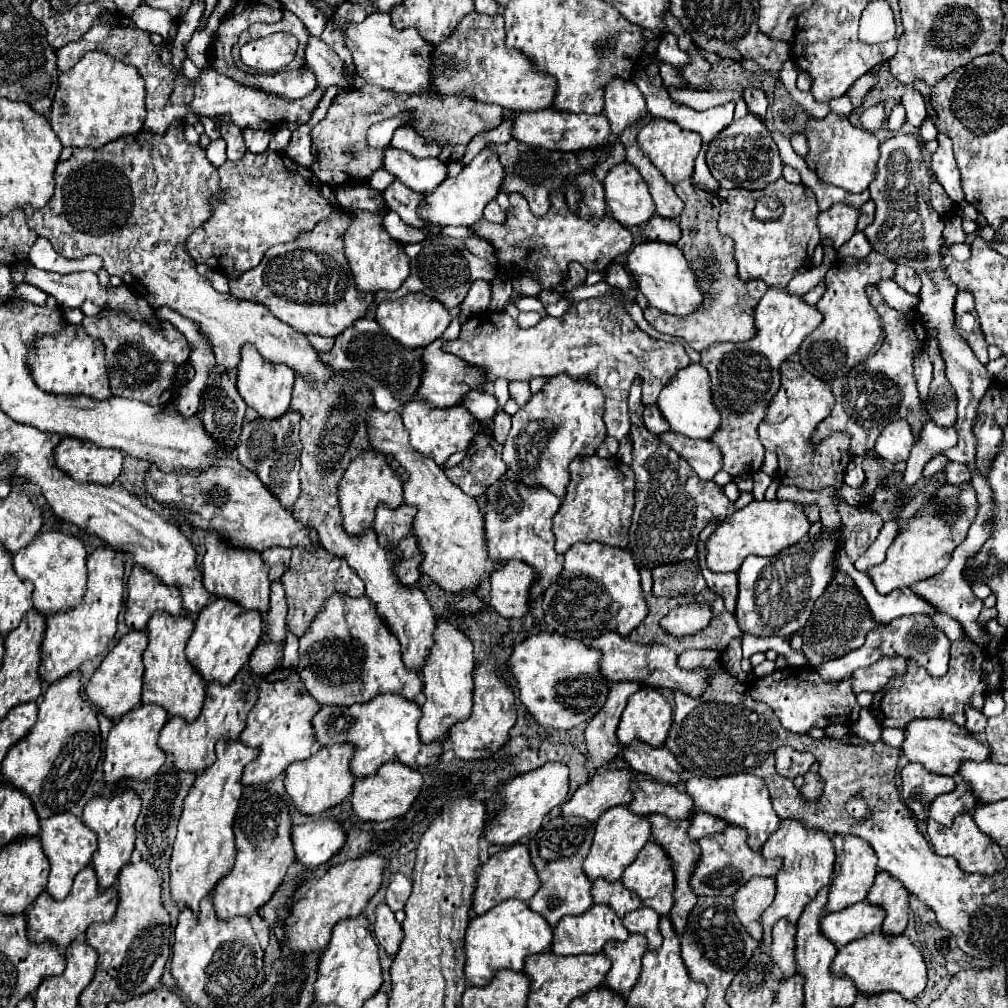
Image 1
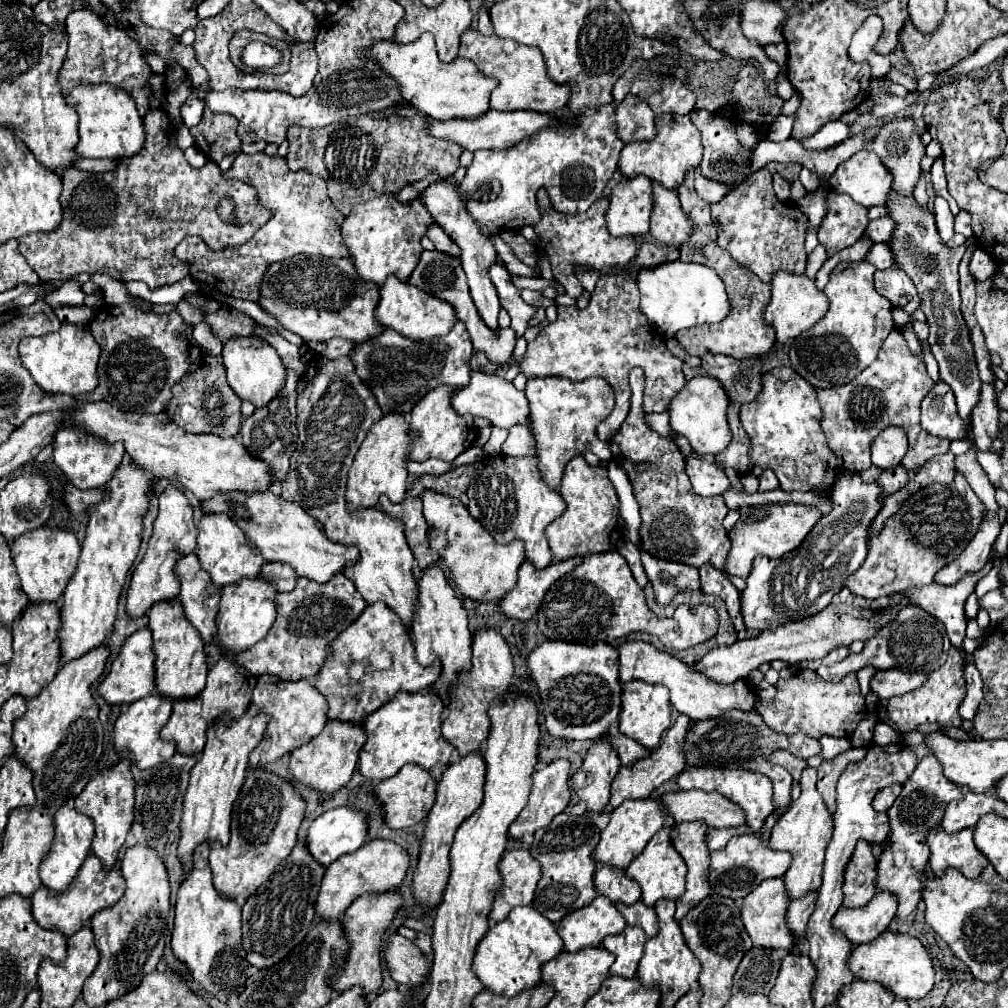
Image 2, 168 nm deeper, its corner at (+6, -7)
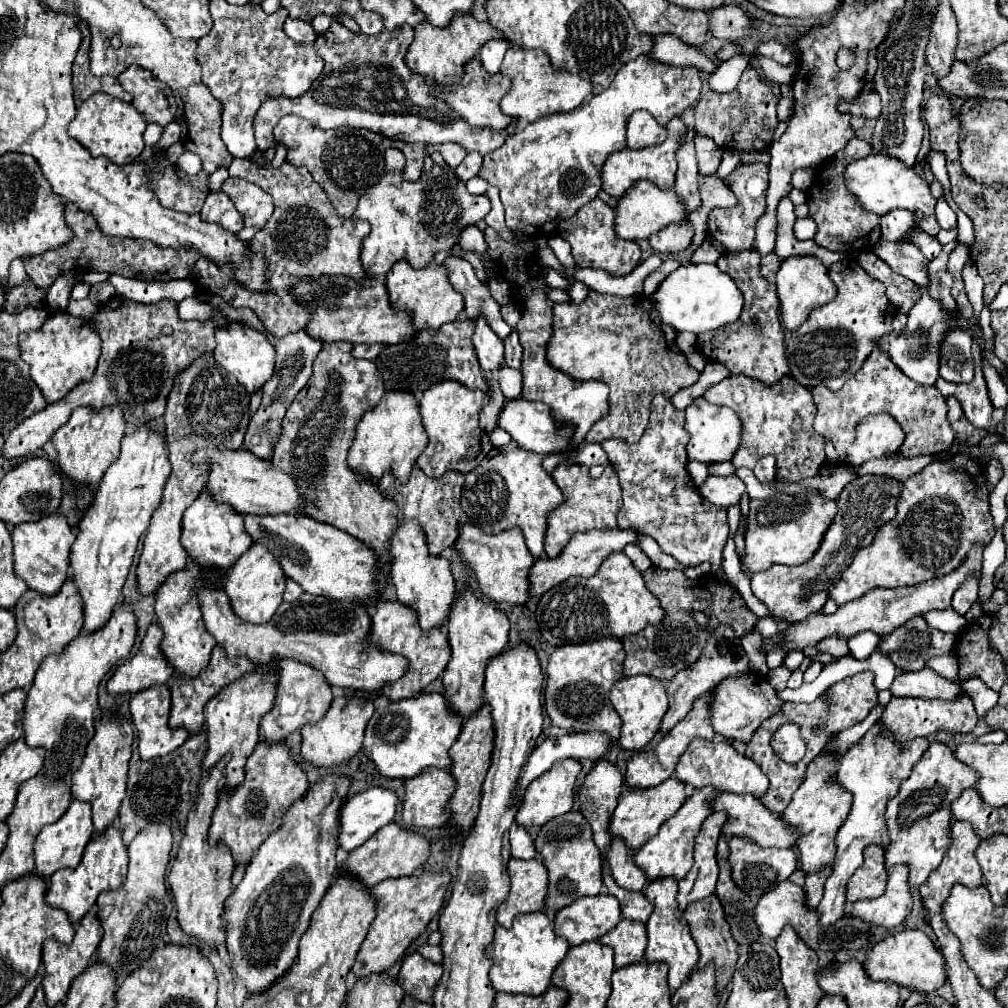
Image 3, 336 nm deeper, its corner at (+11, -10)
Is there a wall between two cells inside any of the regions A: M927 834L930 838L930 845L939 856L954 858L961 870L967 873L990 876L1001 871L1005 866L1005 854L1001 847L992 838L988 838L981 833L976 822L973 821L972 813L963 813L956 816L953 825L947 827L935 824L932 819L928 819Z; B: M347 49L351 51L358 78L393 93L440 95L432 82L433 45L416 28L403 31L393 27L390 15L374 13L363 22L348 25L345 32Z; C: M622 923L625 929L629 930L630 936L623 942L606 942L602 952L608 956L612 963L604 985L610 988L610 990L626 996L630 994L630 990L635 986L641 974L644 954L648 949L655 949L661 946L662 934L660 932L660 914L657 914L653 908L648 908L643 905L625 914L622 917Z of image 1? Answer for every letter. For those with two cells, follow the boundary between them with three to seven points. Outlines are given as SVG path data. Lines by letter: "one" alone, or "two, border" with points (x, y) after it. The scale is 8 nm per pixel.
A: one
B: one
C: two, border (630, 933), (641, 933), (646, 938), (648, 948)

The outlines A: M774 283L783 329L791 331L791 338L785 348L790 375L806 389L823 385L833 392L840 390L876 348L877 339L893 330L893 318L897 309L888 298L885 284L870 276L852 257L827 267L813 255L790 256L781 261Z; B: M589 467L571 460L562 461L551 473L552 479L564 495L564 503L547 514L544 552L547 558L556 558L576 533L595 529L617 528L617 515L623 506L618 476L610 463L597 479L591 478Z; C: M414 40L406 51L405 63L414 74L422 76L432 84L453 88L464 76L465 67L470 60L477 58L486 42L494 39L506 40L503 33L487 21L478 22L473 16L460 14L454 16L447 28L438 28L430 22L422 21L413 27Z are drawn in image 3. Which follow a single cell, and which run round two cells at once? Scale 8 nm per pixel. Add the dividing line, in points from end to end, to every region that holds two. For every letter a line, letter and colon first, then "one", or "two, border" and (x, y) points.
A: two, border (829, 267), (828, 275), (836, 288), (834, 297), (816, 307), (791, 331)
B: one
C: one

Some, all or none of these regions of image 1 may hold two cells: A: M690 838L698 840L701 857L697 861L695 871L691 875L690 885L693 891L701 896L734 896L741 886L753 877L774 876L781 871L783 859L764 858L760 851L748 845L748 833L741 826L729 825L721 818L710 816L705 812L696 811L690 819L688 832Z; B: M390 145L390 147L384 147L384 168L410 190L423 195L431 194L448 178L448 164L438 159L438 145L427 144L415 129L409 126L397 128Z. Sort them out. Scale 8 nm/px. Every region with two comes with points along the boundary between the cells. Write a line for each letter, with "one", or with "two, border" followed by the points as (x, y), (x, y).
A: two, border (730, 825), (722, 832), (701, 837), (698, 841)
B: two, border (391, 146), (409, 151), (418, 157), (433, 156), (437, 158)

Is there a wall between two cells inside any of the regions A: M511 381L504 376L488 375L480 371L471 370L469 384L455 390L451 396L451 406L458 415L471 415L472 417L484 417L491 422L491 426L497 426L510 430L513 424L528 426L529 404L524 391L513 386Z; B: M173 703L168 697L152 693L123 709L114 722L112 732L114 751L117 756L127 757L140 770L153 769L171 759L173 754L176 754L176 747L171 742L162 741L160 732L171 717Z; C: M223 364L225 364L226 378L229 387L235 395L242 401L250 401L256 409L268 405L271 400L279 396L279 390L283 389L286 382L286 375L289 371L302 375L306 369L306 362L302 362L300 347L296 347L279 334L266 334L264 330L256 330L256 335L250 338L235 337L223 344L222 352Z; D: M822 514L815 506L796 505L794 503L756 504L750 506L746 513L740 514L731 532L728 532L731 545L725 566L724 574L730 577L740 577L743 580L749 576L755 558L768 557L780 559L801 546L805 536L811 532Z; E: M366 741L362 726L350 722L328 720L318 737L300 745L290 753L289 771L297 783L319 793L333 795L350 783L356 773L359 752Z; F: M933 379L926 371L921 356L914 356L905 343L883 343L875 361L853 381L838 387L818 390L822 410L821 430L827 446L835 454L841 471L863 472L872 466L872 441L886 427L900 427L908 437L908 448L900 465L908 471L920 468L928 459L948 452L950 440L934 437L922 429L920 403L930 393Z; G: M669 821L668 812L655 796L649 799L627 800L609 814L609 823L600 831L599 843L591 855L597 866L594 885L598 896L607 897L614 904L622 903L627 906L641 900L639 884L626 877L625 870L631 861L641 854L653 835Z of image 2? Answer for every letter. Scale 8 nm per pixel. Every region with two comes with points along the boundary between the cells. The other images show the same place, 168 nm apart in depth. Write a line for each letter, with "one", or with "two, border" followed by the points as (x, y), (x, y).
A: one
B: one
C: two, border (256, 335), (265, 339), (274, 349), (287, 371)
D: one
E: one
F: one
G: two, border (597, 867), (604, 865), (624, 870)

